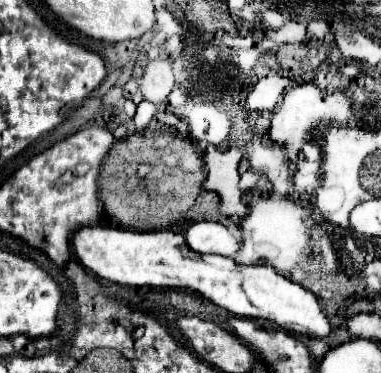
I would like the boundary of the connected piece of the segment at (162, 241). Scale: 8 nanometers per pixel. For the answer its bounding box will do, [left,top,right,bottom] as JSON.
[72,226,330,338]

